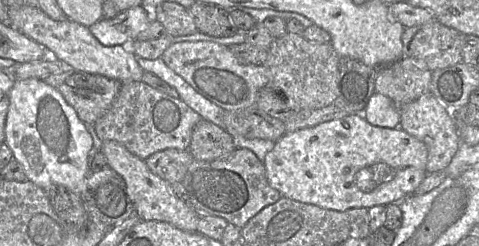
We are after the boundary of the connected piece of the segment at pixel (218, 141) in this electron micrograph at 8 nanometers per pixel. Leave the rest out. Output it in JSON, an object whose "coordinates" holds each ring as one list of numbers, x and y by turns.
{"coordinates":[[202,119,192,131,188,150,194,159,213,161,231,155,237,148,233,137,225,129]]}

